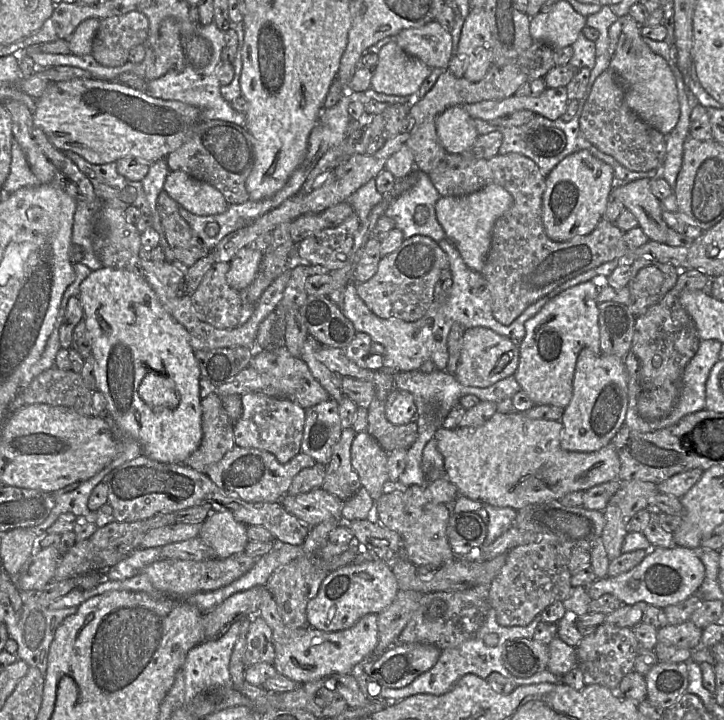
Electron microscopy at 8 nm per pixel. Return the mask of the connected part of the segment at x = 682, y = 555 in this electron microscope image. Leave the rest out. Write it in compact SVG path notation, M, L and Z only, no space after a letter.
M681 546L651 548L650 551L646 551L646 557L642 562L630 571L615 577L596 579L586 587L586 590L591 599L612 594L623 605L645 602L663 610L695 594L705 579L705 573L705 566L700 561L696 550Z

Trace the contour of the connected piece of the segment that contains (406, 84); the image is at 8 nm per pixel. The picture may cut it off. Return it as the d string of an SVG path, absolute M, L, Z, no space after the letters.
M395 41L383 46L371 80L371 88L386 95L414 99L432 68L407 54Z

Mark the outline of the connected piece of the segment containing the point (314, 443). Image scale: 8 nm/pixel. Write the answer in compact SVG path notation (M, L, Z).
M330 398L305 409L301 451L325 466L330 462L333 447L341 437L338 405L336 400Z

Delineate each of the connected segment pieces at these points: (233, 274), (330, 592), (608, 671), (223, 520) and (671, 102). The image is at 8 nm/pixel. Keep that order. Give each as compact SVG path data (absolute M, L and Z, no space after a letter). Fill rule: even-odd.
M243 247L233 257L226 281L230 287L240 292L255 280L263 253L250 247Z
M373 558L361 564L350 564L331 571L319 591L307 605L309 626L325 632L346 630L367 614L379 614L389 607L399 591L397 579L384 561Z
M603 623L597 626L596 631L583 637L576 646L577 666L583 673L586 685L601 685L616 691L622 678L634 671L634 663L639 642L634 630Z
M229 511L211 512L201 524L199 537L220 559L243 552L250 541L247 525L237 521Z
M629 14L619 17L609 27L609 68L624 85L625 102L631 111L642 121L667 135L676 126L680 115L675 76L666 60L645 43L640 28Z

